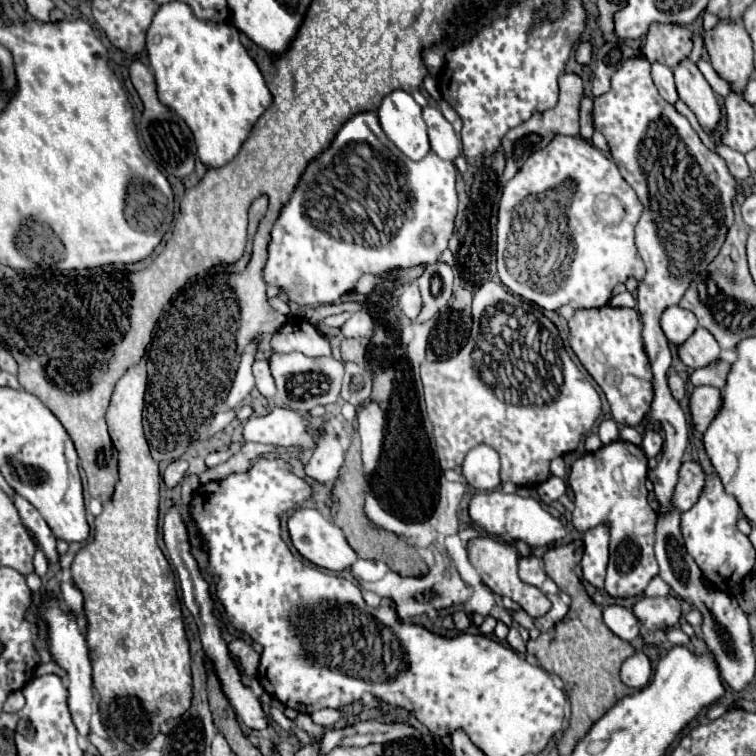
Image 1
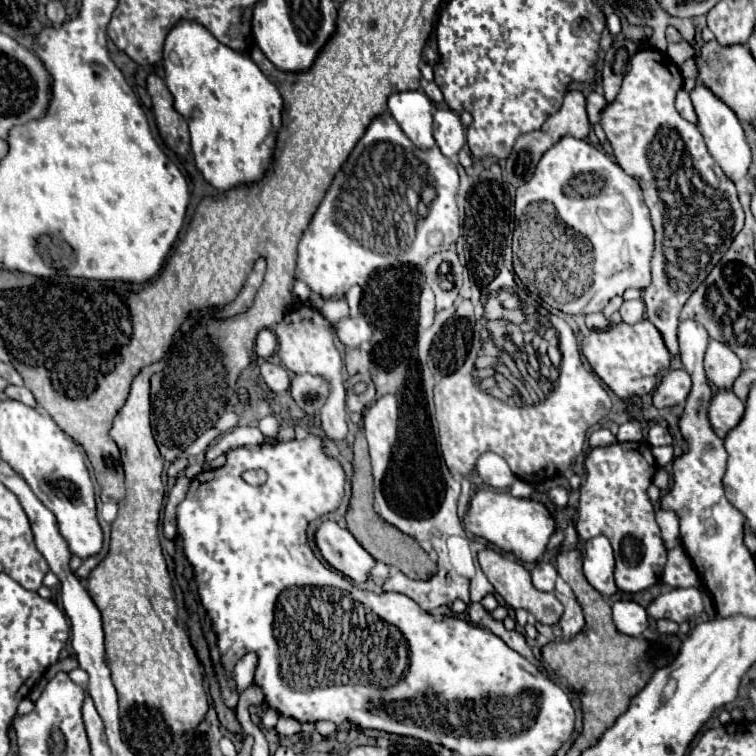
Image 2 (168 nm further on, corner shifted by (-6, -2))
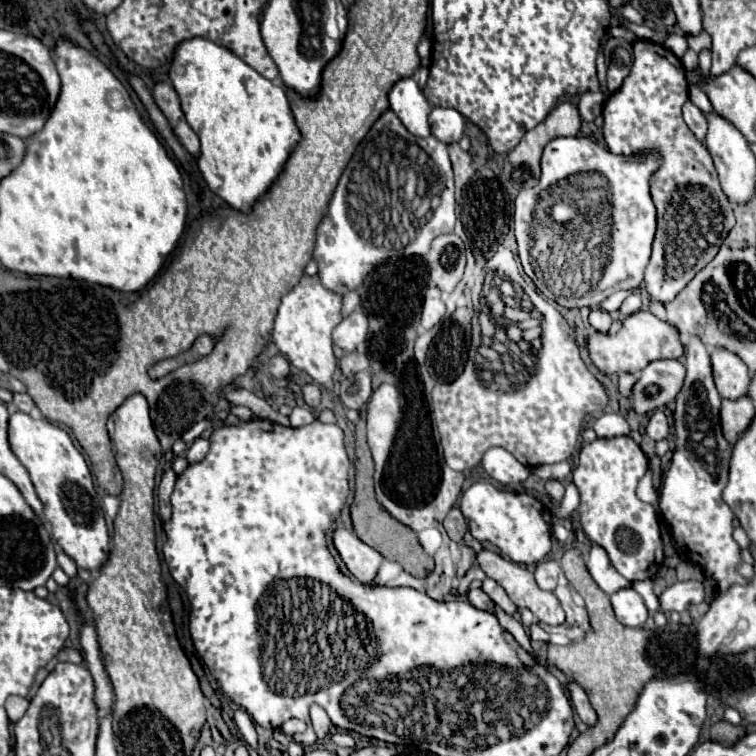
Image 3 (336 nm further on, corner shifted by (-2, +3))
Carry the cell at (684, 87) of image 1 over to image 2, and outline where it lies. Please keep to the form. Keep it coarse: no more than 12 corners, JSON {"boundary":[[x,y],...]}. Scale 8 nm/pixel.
{"boundary":[[701,82],[699,130],[731,182],[747,176],[751,148],[739,118]]}

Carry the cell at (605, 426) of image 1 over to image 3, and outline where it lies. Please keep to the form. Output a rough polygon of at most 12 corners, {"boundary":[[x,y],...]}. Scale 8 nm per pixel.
{"boundary":[[603,413],[593,425],[597,437],[629,435],[625,417]]}

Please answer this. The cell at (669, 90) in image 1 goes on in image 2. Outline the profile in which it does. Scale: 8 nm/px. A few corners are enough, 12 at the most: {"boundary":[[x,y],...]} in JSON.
{"boundary":[[685,90],[677,92],[677,110],[685,120],[697,124],[691,98]]}

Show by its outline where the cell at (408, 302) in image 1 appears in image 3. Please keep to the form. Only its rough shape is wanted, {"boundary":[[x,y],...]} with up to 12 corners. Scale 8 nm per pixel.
{"boundary":[[427,287],[421,325],[431,329],[445,313],[441,291]]}

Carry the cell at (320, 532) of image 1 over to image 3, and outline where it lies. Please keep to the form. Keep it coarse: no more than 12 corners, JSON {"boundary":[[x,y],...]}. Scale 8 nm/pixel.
{"boundary":[[343,527],[333,545],[355,579],[373,581],[383,557]]}

